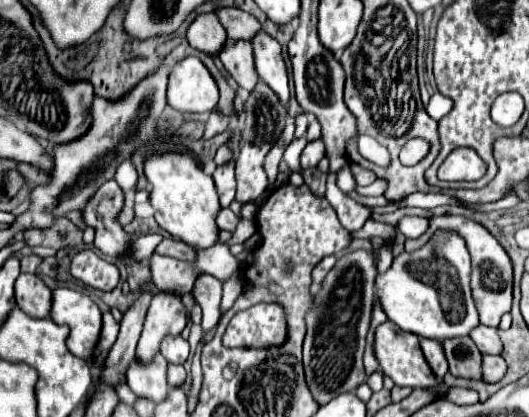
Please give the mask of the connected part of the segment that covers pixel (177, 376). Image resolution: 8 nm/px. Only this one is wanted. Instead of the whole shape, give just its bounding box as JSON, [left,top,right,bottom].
[168,364,186,386]

